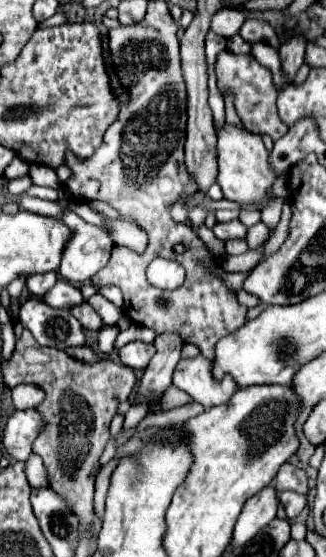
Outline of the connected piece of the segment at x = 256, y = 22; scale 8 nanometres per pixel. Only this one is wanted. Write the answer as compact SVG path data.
M246 19L244 25L240 27L240 35L248 41L248 43L254 43L254 41L264 41L272 47L280 47L278 43L278 37L276 37L276 31L266 23L266 21L260 21L260 19Z

